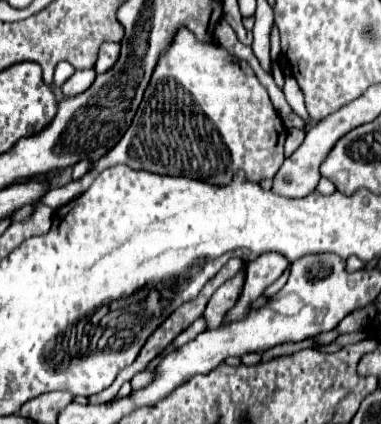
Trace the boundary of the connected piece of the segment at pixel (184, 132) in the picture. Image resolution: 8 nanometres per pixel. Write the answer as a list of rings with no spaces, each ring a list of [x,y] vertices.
[[[178,28],[176,38],[166,48],[166,52],[162,52],[158,58],[150,84],[144,92],[144,100],[130,128],[126,130],[126,136],[122,136],[122,140],[114,146],[114,150],[110,150],[104,156],[104,160],[96,162],[94,172],[86,174],[78,182],[66,184],[64,188],[50,190],[42,198],[42,202],[48,204],[52,210],[68,204],[70,200],[86,192],[86,188],[94,182],[94,178],[102,172],[102,168],[108,168],[114,164],[126,164],[134,170],[148,170],[154,174],[186,176],[186,178],[210,182],[216,186],[228,184],[234,172],[244,170],[248,180],[260,182],[264,178],[274,178],[274,174],[282,166],[284,138],[286,138],[286,130],[282,126],[282,120],[278,112],[274,110],[266,88],[260,84],[252,68],[246,62],[240,62],[238,58],[230,56],[224,48],[218,48],[218,44],[200,42],[188,28]]]

